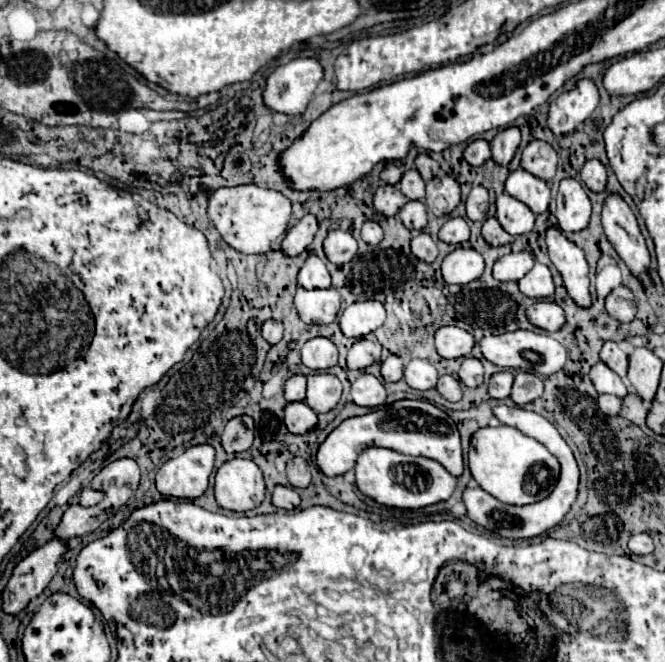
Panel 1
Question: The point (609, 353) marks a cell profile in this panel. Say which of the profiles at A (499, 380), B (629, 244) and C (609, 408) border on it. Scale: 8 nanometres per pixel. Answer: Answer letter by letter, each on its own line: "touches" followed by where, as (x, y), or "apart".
A: apart
B: apart
C: apart

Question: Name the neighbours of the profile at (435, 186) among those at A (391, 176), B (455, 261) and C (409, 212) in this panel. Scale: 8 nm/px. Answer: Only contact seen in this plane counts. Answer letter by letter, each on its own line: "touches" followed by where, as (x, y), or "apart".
A: apart
B: apart
C: touches (426, 207)

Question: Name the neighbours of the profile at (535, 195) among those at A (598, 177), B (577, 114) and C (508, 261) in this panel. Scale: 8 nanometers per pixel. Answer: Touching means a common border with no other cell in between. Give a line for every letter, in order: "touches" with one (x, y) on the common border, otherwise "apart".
A: apart
B: apart
C: apart

